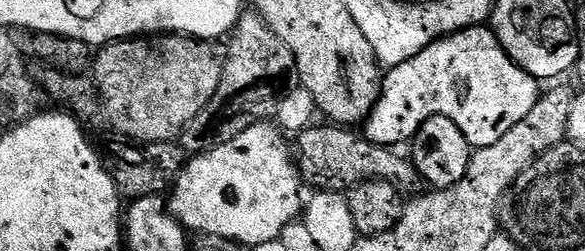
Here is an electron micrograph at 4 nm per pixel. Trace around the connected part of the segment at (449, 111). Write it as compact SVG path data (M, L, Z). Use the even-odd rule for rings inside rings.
M491 27L467 28L387 69L380 97L362 125L362 135L371 144L407 145L424 120L445 116L466 134L473 149L494 146L506 130L514 130L534 110L541 95L541 85L509 58Z

